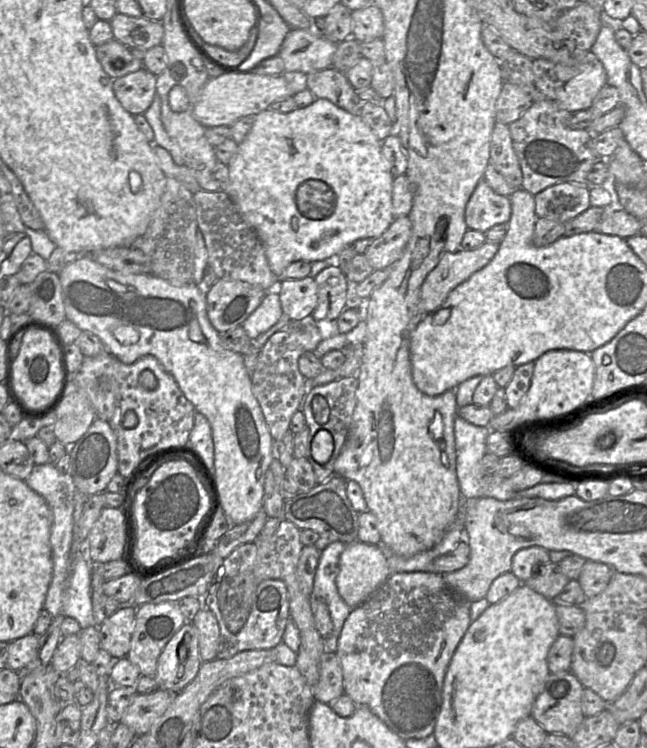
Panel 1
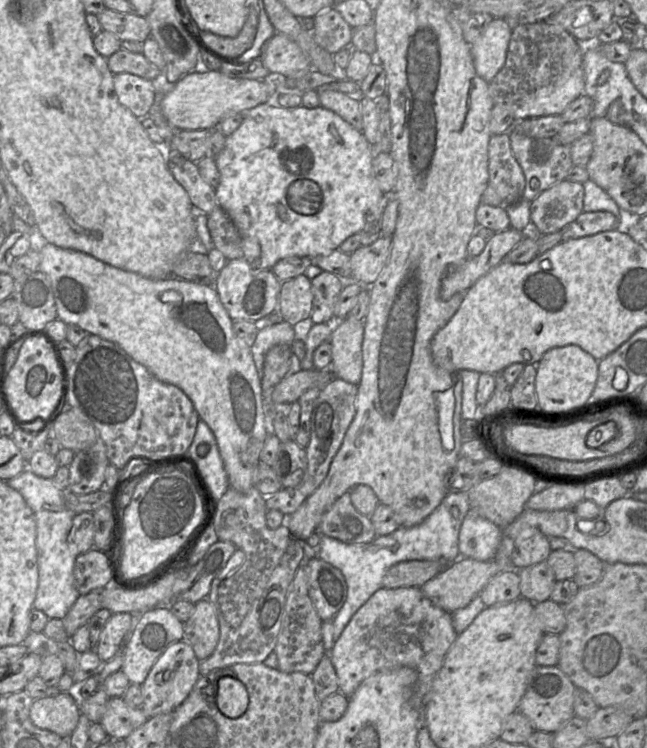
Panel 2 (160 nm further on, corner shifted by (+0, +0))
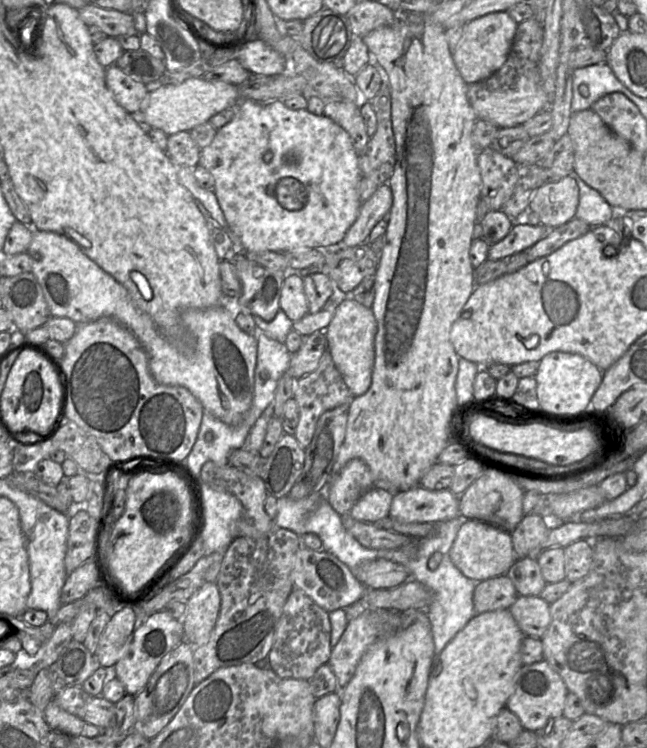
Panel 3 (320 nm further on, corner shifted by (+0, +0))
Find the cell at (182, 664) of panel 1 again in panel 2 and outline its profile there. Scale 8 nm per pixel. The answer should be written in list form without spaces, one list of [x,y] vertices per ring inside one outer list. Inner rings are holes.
[[[184,639],[173,643],[165,650],[141,685],[143,695],[141,709],[148,718],[173,712],[182,704],[200,677],[199,663],[193,648]]]

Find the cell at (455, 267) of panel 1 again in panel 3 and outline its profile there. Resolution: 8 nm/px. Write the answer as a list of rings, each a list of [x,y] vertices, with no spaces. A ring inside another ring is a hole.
[[[514,222],[508,235],[489,247],[487,260],[504,260],[523,252],[544,238],[548,232],[549,229],[542,224],[531,226],[527,223]]]

